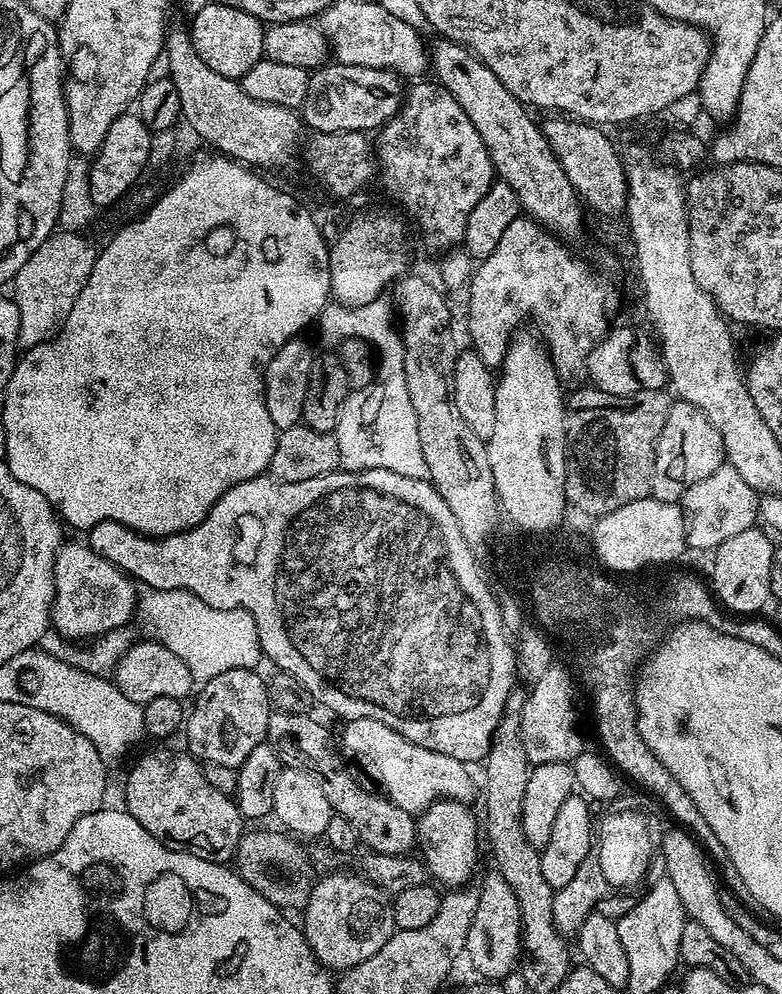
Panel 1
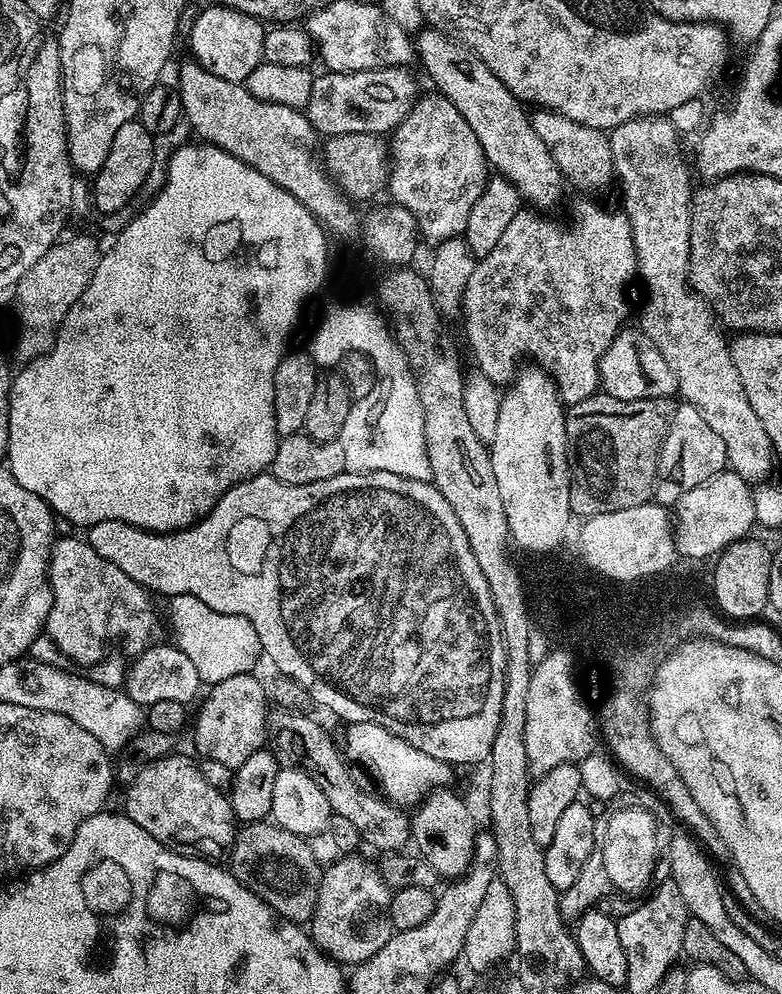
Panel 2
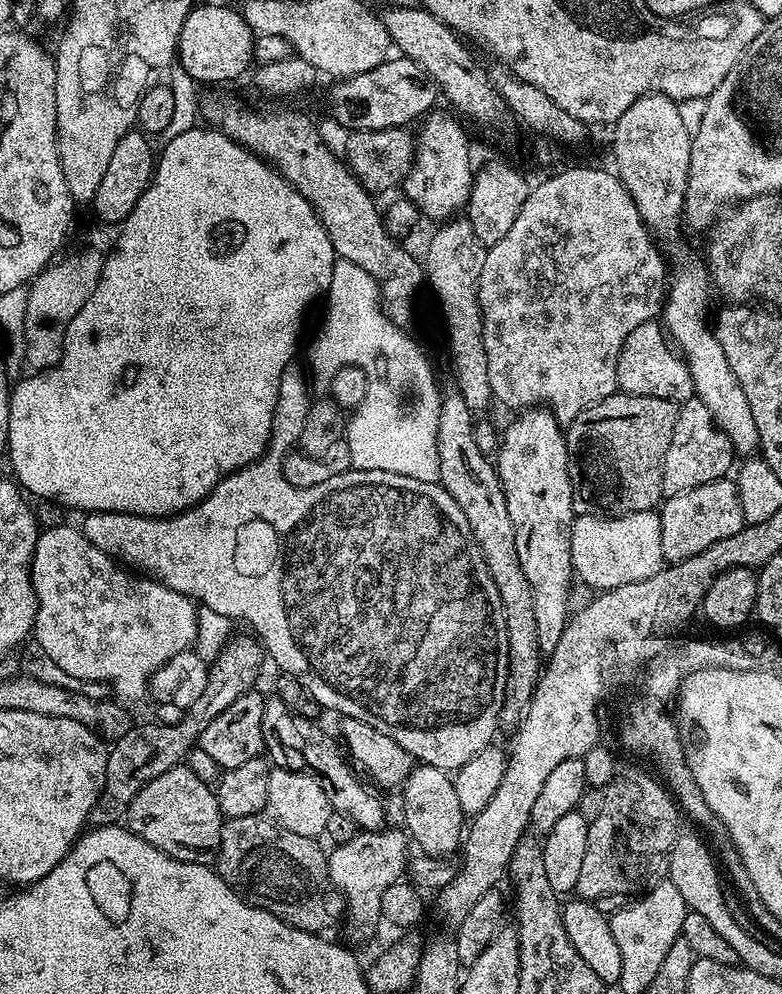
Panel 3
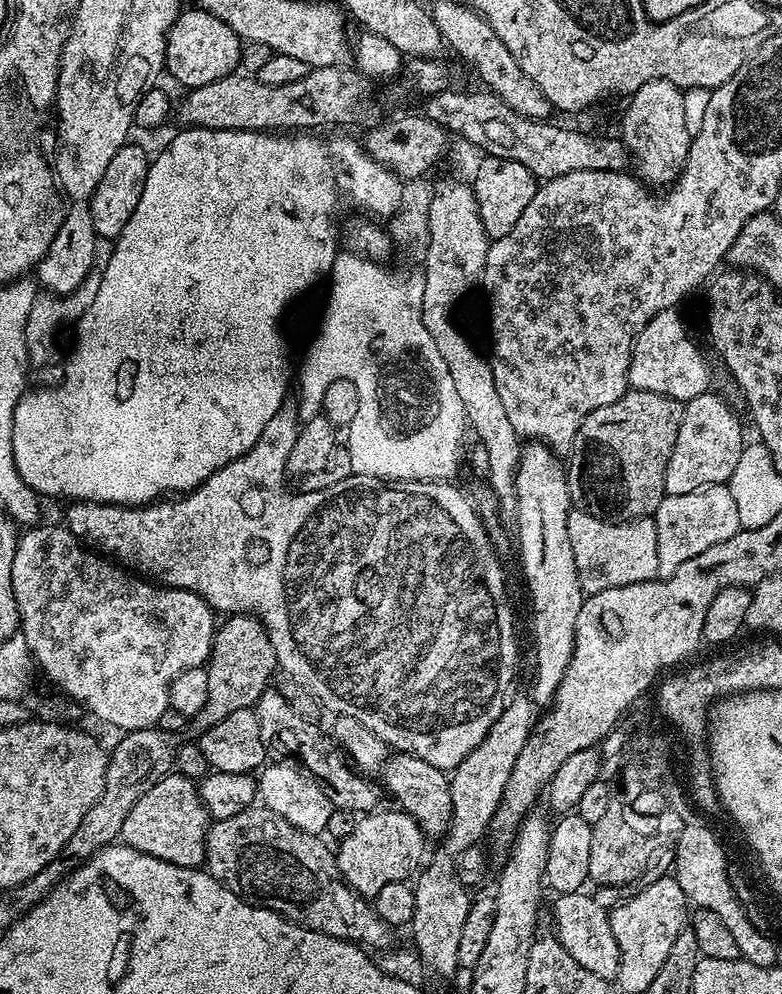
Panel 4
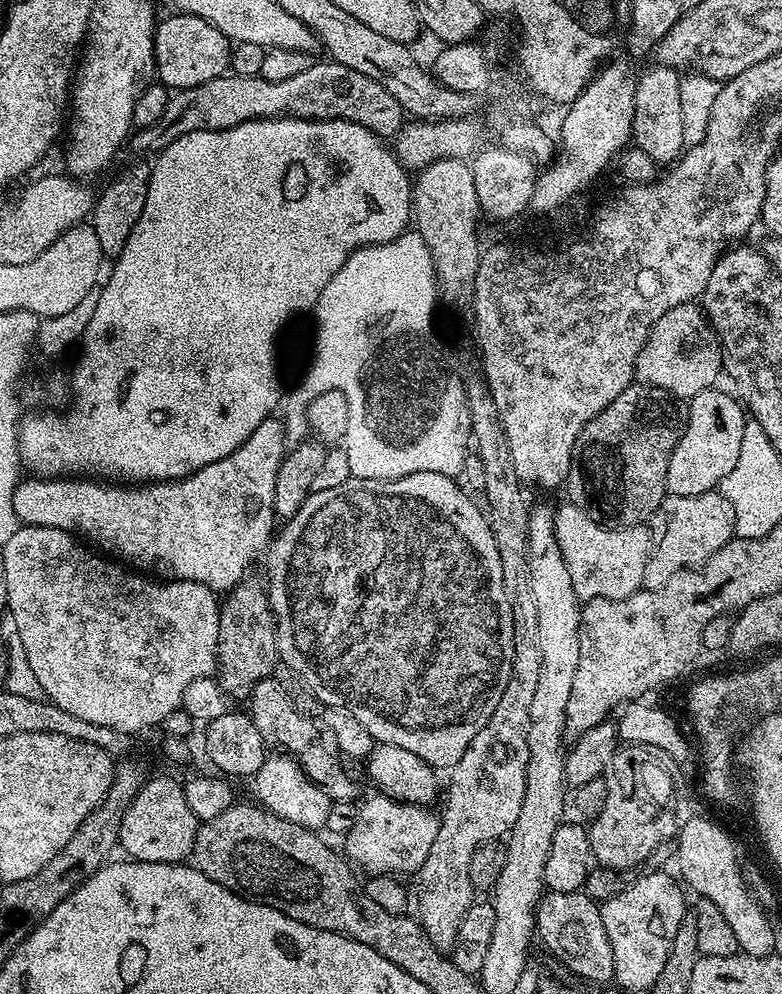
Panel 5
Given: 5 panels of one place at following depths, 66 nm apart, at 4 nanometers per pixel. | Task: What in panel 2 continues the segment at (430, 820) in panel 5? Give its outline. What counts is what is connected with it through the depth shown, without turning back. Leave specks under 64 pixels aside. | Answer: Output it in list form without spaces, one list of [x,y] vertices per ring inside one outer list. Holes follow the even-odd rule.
[[[344,854],[336,859],[340,860],[323,869],[316,912],[310,921],[310,935],[321,952],[337,964],[355,966],[378,954],[393,934],[393,926],[388,921],[390,889],[383,871],[363,860],[360,854]]]

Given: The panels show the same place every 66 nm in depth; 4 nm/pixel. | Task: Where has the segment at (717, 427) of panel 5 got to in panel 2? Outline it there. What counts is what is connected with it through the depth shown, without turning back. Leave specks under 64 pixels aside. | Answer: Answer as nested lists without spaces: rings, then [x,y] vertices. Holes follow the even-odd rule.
[[[687,402],[677,403],[660,451],[655,503],[675,506],[678,498],[686,494],[686,490],[694,490],[694,486],[702,486],[706,478],[714,478],[714,474],[725,471],[727,462],[726,446],[722,443],[722,438],[718,438],[714,430],[710,430],[706,418],[702,418],[702,414],[694,405]]]

